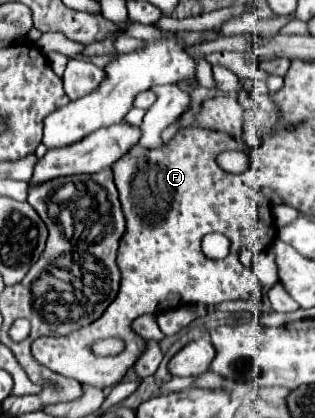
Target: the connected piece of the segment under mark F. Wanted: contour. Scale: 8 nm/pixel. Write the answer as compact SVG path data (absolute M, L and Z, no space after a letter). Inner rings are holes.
M182 127L168 143L162 143L160 147L154 147L154 149L144 149L144 147L140 147L140 145L136 143L134 149L130 149L122 159L118 159L118 161L114 163L114 167L112 167L112 171L114 171L114 183L116 183L116 187L118 187L122 211L124 211L124 217L126 217L126 233L124 233L124 237L120 239L120 249L118 249L118 269L120 269L120 273L122 273L120 291L118 291L116 299L112 301L112 305L108 305L108 309L102 313L102 317L96 319L94 323L90 323L90 325L86 325L86 327L80 327L80 329L76 329L74 333L68 333L68 335L60 335L60 337L40 337L40 339L36 339L36 341L32 343L32 353L34 353L36 361L40 361L40 363L46 365L48 369L52 369L52 371L56 371L56 373L60 373L60 375L64 375L64 377L72 377L72 379L76 379L76 381L80 381L80 383L90 383L90 385L96 385L96 387L102 387L102 389L104 389L104 387L116 385L116 383L124 377L124 373L134 365L138 353L142 351L144 339L138 337L138 335L134 335L134 333L130 331L130 323L132 323L136 317L140 317L140 315L144 315L144 313L160 313L160 311L170 311L170 309L186 307L186 305L190 305L190 303L214 303L214 305L216 305L216 303L222 303L222 301L234 301L237 299L251 299L254 303L260 303L260 301L262 301L262 286L252 269L246 268L241 264L239 255L242 249L250 249L252 253L258 253L258 251L266 251L266 249L270 247L270 243L272 243L272 239L274 239L274 233L270 233L270 229L262 229L262 223L266 221L264 215L268 215L268 209L270 209L270 207L268 207L270 201L266 199L266 203L260 203L260 199L262 199L264 195L262 195L262 191L260 191L262 187L260 187L260 183L258 183L256 189L254 189L254 209L256 209L256 213L250 213L250 205L246 205L246 201L248 201L246 185L244 185L244 175L246 175L246 173L226 173L226 171L216 163L216 157L218 157L222 151L226 151L226 149L246 149L246 143L244 143L244 139L236 139L236 137L232 137L232 135L224 133L224 131L212 131L212 129L202 129L202 127ZM108 337L118 337L118 339L122 339L122 341L124 341L124 351L118 353L116 357L98 357L98 355L94 355L94 353L92 353L92 345L98 343L98 341L102 341L102 339L108 339Z

